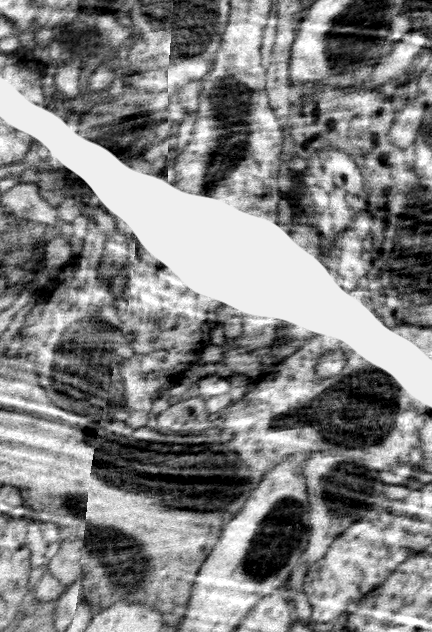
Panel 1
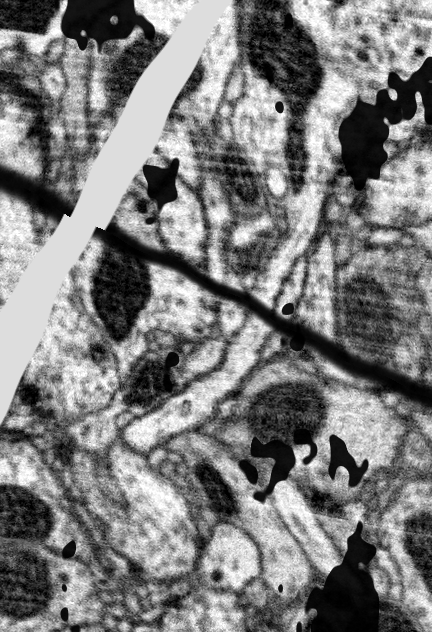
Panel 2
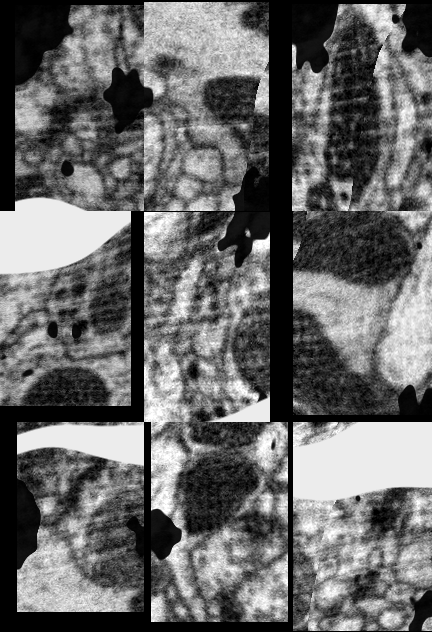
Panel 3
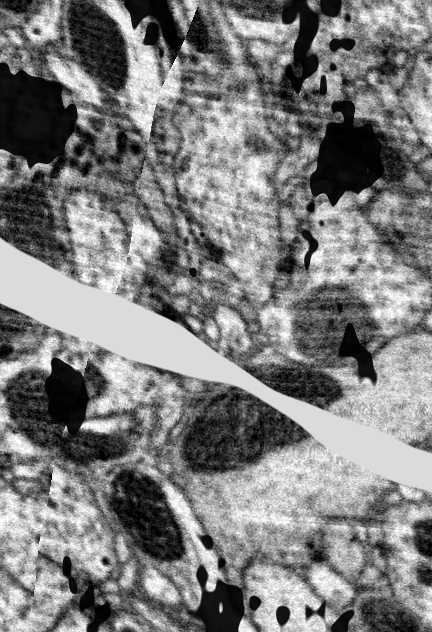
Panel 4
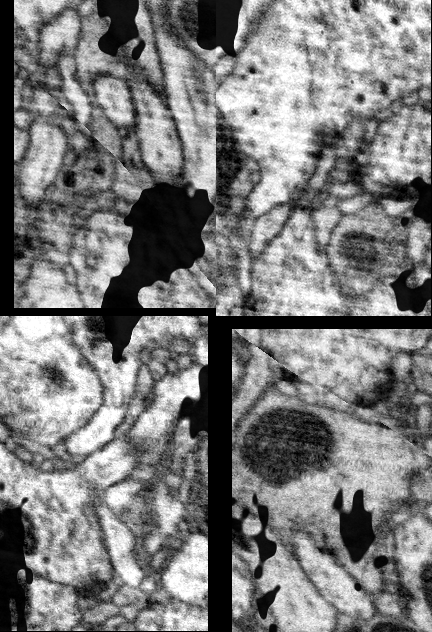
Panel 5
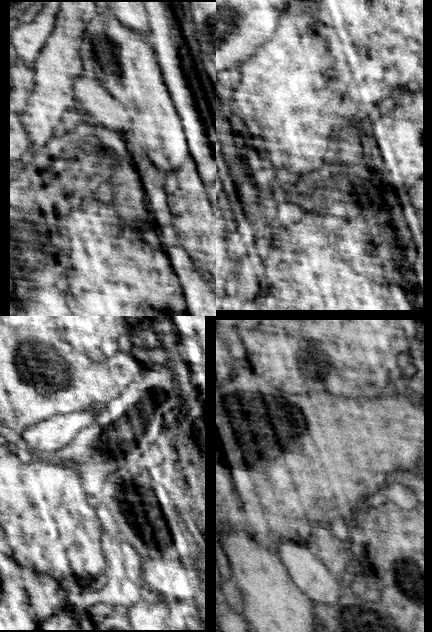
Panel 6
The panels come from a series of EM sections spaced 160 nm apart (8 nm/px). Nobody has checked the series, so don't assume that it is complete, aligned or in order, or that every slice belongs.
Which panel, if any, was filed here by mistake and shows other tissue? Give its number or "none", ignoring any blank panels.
none

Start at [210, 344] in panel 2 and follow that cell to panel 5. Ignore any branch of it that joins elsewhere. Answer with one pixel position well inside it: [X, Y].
[153, 429]

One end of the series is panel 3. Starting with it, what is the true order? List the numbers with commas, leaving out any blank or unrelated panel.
3, 1, 4, 6, 5, 2

